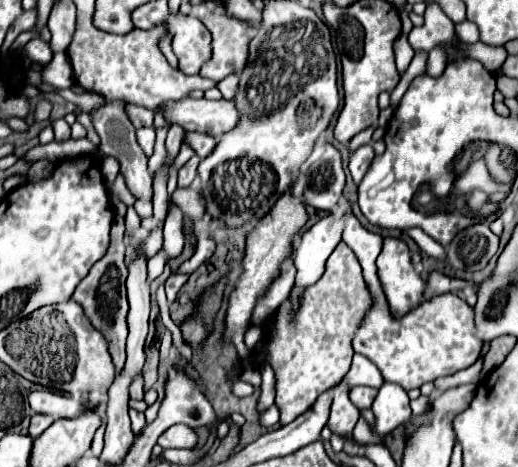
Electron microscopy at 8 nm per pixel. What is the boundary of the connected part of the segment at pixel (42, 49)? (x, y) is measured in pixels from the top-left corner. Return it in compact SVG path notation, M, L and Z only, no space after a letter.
M34 38L24 46L24 54L36 62L36 64L48 64L48 60L52 60L52 50L50 44L44 42L42 38Z

